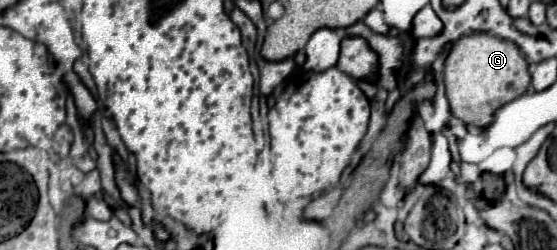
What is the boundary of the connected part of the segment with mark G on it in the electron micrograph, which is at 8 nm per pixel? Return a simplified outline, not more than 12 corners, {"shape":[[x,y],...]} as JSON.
{"shape":[[461,36],[443,80],[453,114],[485,128],[525,94],[513,42]]}

